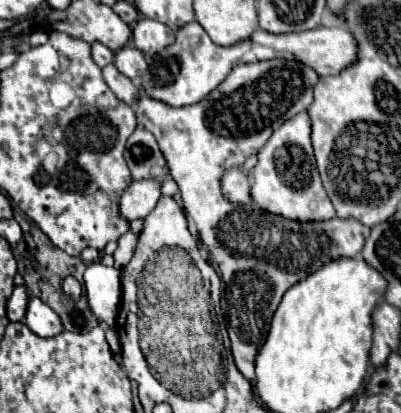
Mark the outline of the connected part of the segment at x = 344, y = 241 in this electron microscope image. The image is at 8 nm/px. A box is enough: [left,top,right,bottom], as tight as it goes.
[134,59,368,381]

